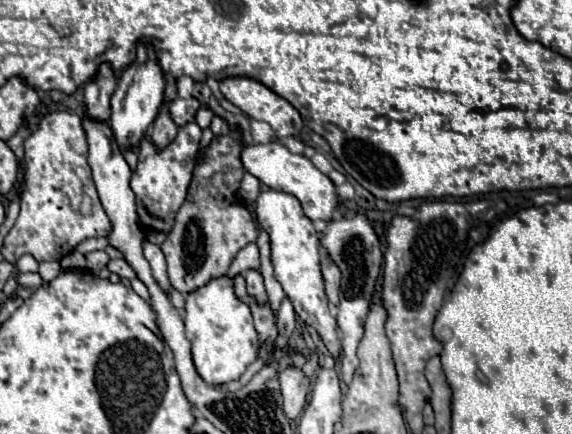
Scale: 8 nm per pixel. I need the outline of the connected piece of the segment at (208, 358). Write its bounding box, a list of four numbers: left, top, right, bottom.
[186,276,258,384]

